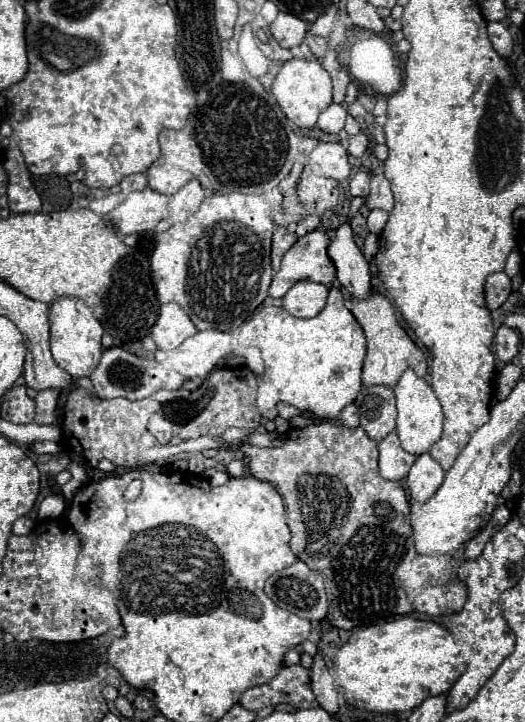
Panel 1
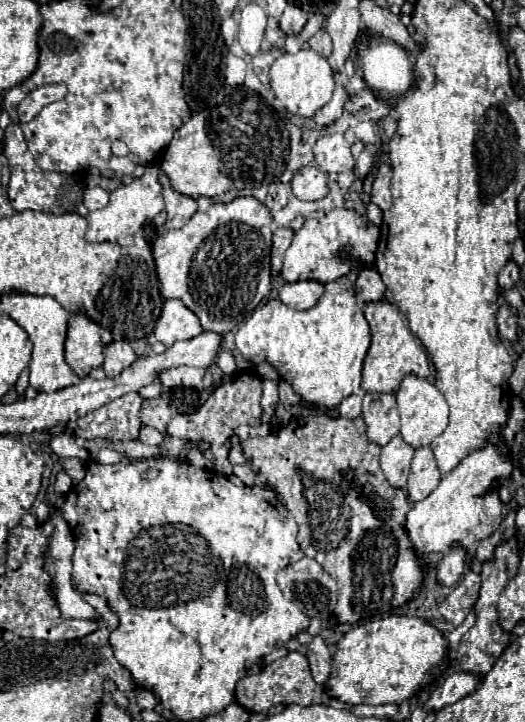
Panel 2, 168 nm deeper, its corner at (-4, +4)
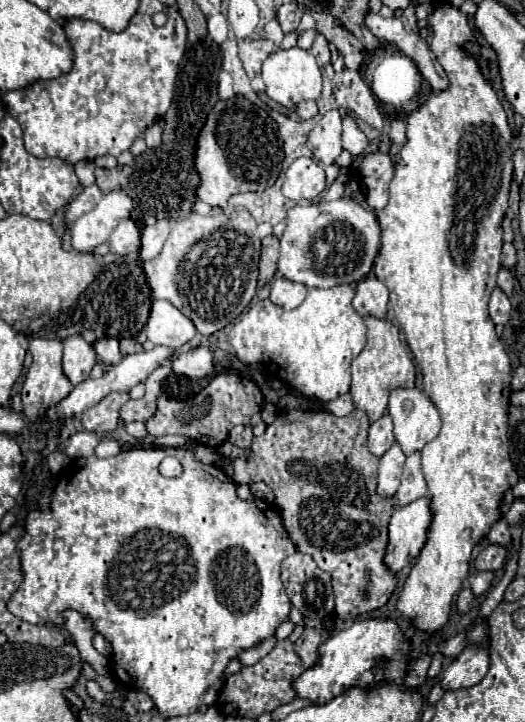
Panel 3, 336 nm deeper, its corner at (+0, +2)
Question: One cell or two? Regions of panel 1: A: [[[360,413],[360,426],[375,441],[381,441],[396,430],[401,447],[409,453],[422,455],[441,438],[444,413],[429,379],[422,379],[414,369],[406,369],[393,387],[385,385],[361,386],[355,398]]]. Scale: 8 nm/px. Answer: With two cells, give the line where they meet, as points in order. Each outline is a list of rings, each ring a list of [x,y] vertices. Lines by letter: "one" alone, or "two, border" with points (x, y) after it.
A: two, border (392, 387), (397, 412), (395, 419), (396, 429)

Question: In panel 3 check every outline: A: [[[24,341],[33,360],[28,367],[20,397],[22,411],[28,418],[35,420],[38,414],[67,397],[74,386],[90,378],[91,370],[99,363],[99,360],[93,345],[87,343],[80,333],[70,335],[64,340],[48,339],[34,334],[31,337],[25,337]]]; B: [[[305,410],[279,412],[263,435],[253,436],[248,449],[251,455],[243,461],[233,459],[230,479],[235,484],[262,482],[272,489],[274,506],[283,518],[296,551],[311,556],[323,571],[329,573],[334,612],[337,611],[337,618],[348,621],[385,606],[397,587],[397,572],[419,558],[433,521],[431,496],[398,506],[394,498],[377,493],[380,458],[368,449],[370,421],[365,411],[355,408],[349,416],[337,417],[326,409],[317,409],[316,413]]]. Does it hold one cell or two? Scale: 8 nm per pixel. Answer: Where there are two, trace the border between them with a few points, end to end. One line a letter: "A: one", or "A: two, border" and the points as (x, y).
A: two, border (63, 340), (61, 353), (62, 372), (74, 385)
B: two, border (395, 504), (388, 522), (388, 540), (383, 560), (396, 572)

